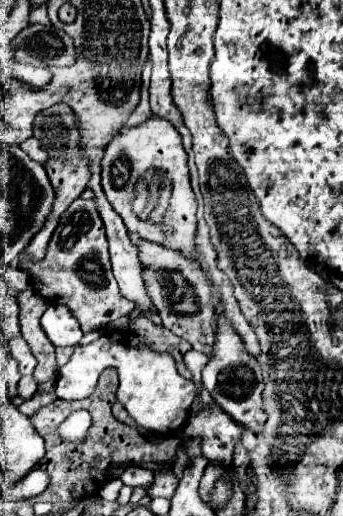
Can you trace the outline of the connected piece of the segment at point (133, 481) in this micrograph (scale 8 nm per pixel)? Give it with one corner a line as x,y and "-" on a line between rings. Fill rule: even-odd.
129,466
123,476
121,476
123,484
131,486
131,488
151,488
153,484
153,472
145,470
145,468
137,468
137,466

